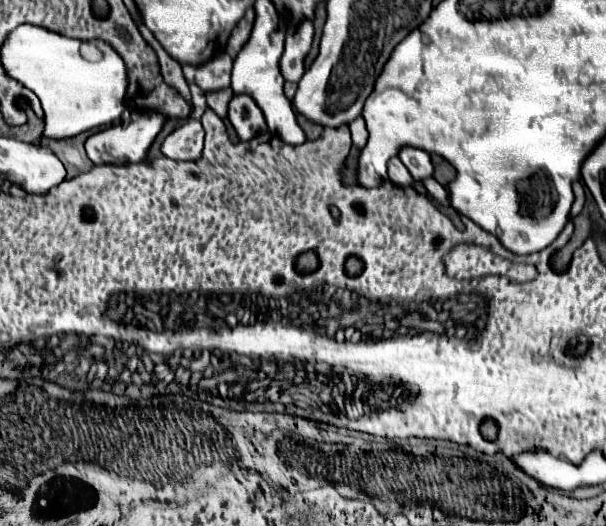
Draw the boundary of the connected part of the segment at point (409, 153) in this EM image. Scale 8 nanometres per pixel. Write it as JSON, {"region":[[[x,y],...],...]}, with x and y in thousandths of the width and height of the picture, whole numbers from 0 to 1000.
{"region":[[[668,279],[668,283],[662,283],[658,302],[668,310],[668,317],[672,317],[672,321],[678,325],[678,333],[685,337],[685,344],[688,344],[685,359],[688,359],[691,367],[701,367],[695,344],[698,344],[698,337],[711,337],[711,333],[715,333],[715,310],[711,310],[708,291],[698,287],[698,283]]]}

